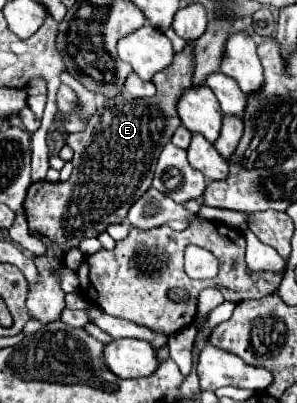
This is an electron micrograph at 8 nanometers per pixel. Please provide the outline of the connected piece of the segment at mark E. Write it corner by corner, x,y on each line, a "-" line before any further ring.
193,42
177,52
171,66
157,72
153,82
157,82
157,94
153,98
129,98
125,102
119,102
119,96
111,98
105,108
93,114
87,130
77,132
75,144
87,144
87,150
75,150
75,172
67,182
41,180
31,184
27,192
23,210
29,222
29,232
41,238
49,250
47,256
35,258
41,282
37,286
29,286
27,296
29,316
41,324
59,320
65,308
65,292
51,274
51,270
59,266
55,258
63,256
67,248
79,246
83,238
99,236
107,224
123,224
129,206
133,206
133,202
137,202
137,198
141,198
151,186
157,158
163,146
171,140
175,128
181,124
175,102
193,84

